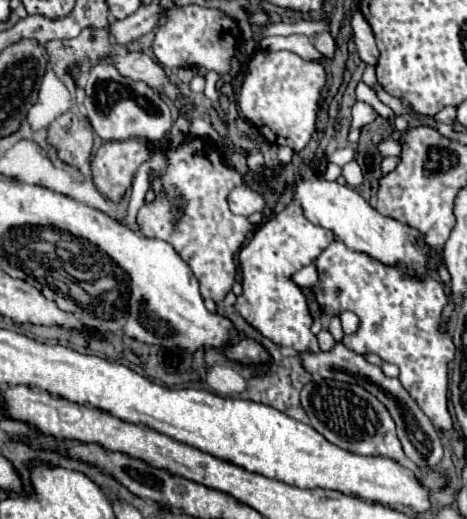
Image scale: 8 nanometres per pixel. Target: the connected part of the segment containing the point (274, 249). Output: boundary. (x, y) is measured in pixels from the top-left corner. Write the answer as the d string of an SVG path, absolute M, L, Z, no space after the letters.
M292 201L282 213L278 213L274 219L270 219L268 223L264 223L252 237L252 241L248 245L242 247L238 259L240 259L240 265L242 265L242 287L244 287L244 293L238 297L236 301L236 311L256 329L260 331L264 337L268 337L270 341L274 341L276 345L282 345L282 347L292 347L296 349L298 353L304 353L304 351L312 351L316 353L318 351L318 341L316 341L316 335L310 331L312 327L312 317L308 313L308 303L306 303L306 297L302 295L300 287L296 283L290 281L290 275L296 273L298 269L310 265L332 241L332 233L328 229L322 229L314 223L310 223L304 213L302 213L302 205L300 201Z

